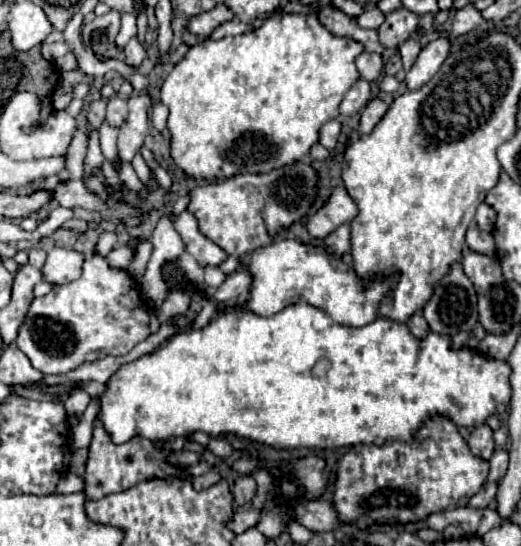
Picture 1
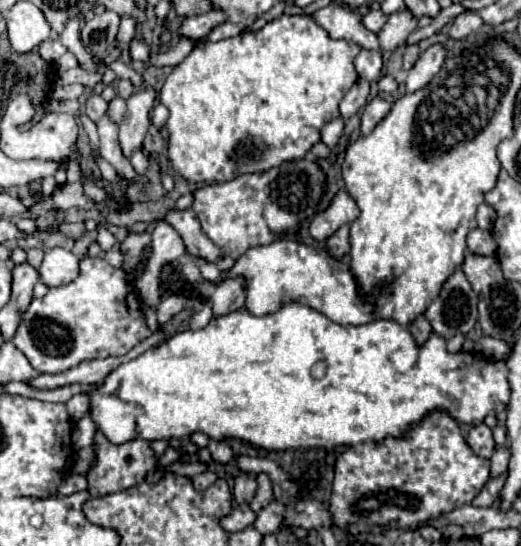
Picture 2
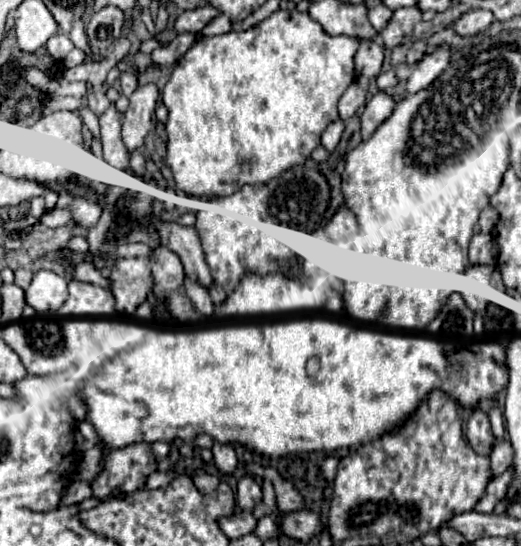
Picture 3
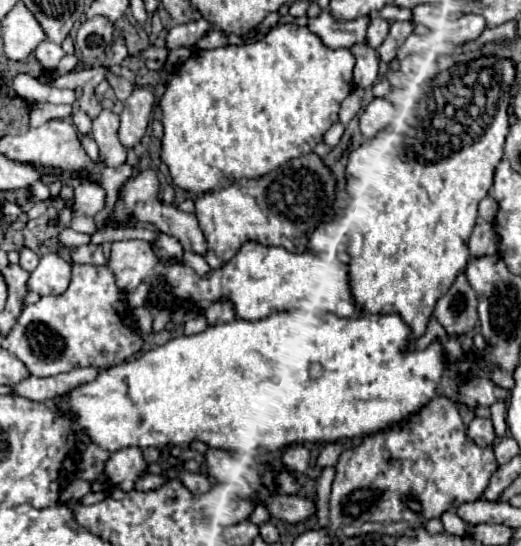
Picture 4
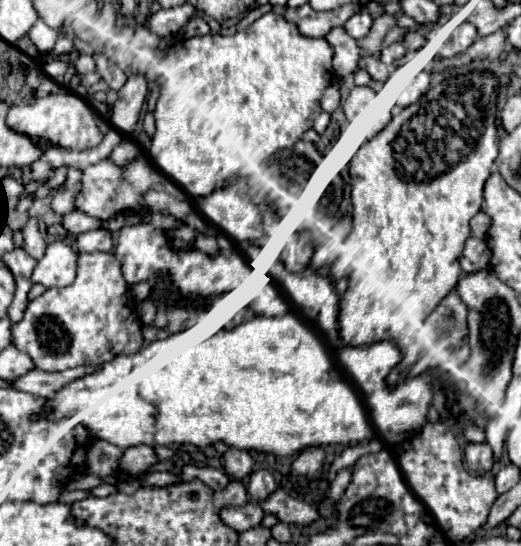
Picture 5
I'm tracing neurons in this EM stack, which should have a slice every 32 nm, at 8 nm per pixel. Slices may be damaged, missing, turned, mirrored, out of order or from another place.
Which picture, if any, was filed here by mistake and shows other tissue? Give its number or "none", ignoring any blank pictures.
none

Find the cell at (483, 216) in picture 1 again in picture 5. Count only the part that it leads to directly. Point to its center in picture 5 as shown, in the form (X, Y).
(480, 223)

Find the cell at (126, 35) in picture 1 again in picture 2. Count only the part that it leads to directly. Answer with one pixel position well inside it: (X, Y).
(127, 29)

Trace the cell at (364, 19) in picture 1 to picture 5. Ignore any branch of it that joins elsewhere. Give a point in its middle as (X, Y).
(358, 27)

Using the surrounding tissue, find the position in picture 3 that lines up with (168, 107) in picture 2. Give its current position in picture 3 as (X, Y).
(169, 108)

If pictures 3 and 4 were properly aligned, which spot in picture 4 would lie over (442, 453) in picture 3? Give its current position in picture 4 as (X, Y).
(445, 448)

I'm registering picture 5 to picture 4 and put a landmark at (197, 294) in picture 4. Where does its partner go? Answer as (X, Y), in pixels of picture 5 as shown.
(205, 283)

